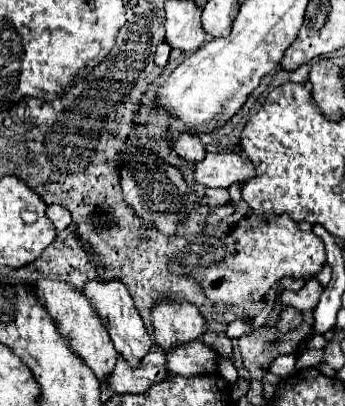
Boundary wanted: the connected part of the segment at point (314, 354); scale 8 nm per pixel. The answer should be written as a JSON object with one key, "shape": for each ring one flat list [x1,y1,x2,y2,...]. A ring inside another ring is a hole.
{"shape":[[310,349,308,351,303,351,300,356,297,357,295,368,297,371,306,369,308,367,315,367,322,358,324,349]]}

